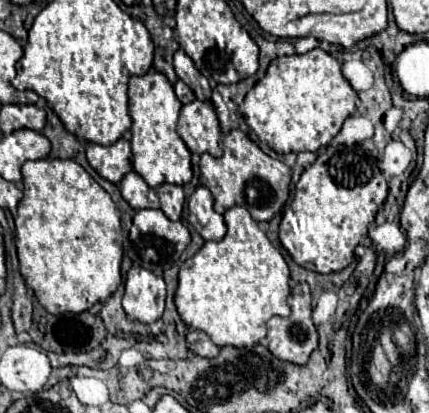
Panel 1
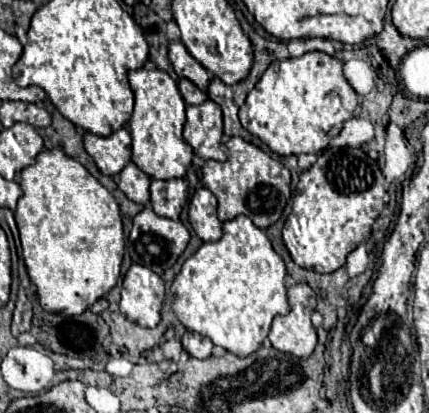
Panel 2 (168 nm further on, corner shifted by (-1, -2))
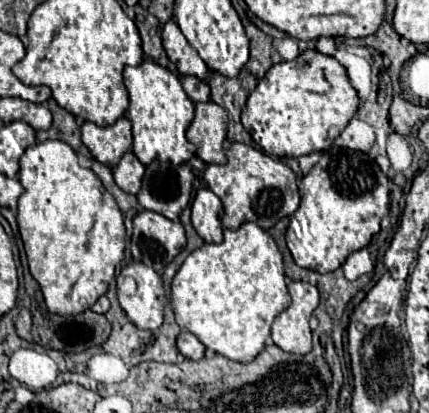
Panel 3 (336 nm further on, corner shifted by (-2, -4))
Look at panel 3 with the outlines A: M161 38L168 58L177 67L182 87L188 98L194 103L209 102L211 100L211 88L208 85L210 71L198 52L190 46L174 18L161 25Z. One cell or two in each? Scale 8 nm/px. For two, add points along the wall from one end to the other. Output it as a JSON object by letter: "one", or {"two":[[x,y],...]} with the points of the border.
{"A":{"two":[[180,76],[188,74],[207,79]]}}

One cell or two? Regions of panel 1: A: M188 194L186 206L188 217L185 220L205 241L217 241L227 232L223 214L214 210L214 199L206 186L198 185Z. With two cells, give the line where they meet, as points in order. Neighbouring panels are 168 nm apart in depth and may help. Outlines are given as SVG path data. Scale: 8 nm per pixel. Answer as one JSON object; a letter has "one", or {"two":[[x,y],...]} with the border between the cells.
{"A":"one"}

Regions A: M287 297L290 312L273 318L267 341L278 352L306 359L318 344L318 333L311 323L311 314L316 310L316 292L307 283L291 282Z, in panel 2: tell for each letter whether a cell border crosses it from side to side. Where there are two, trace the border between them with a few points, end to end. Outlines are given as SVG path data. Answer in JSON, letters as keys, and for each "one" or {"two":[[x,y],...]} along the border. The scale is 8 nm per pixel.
{"A":"one"}

